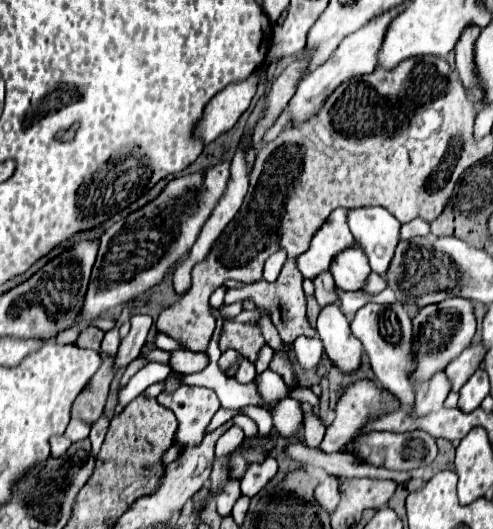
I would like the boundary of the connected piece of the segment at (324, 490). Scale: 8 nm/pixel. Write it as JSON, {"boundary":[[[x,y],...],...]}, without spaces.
{"boundary":[[[328,476],[324,482],[320,482],[314,490],[314,504],[318,504],[322,510],[332,512],[336,508],[340,500],[340,492],[338,492],[338,478],[336,476]]]}

